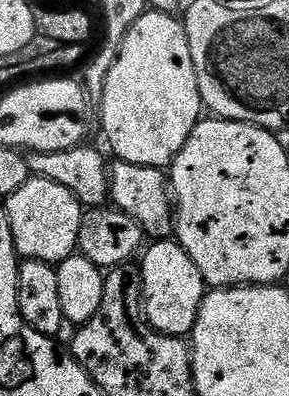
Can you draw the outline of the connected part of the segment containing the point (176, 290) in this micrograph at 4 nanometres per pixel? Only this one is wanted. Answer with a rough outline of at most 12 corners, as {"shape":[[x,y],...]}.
{"shape":[[175,240],[142,251],[151,329],[190,335],[205,283]]}

